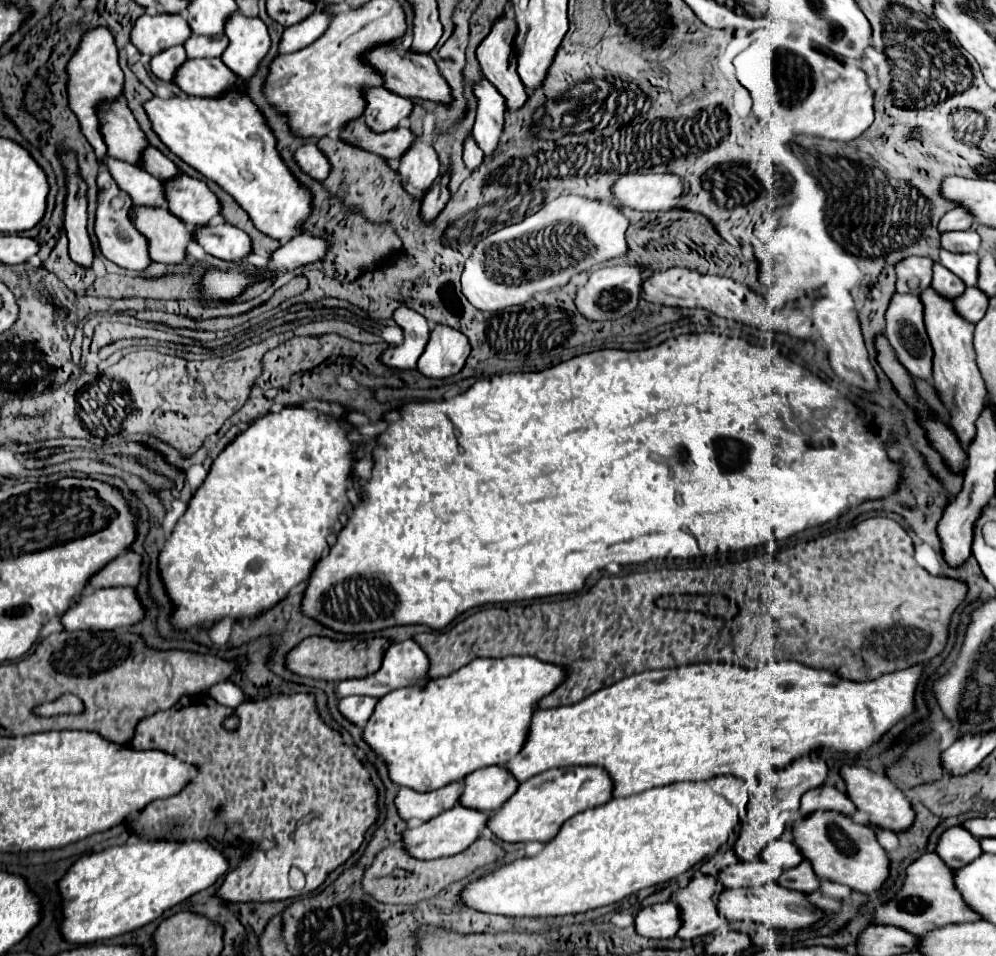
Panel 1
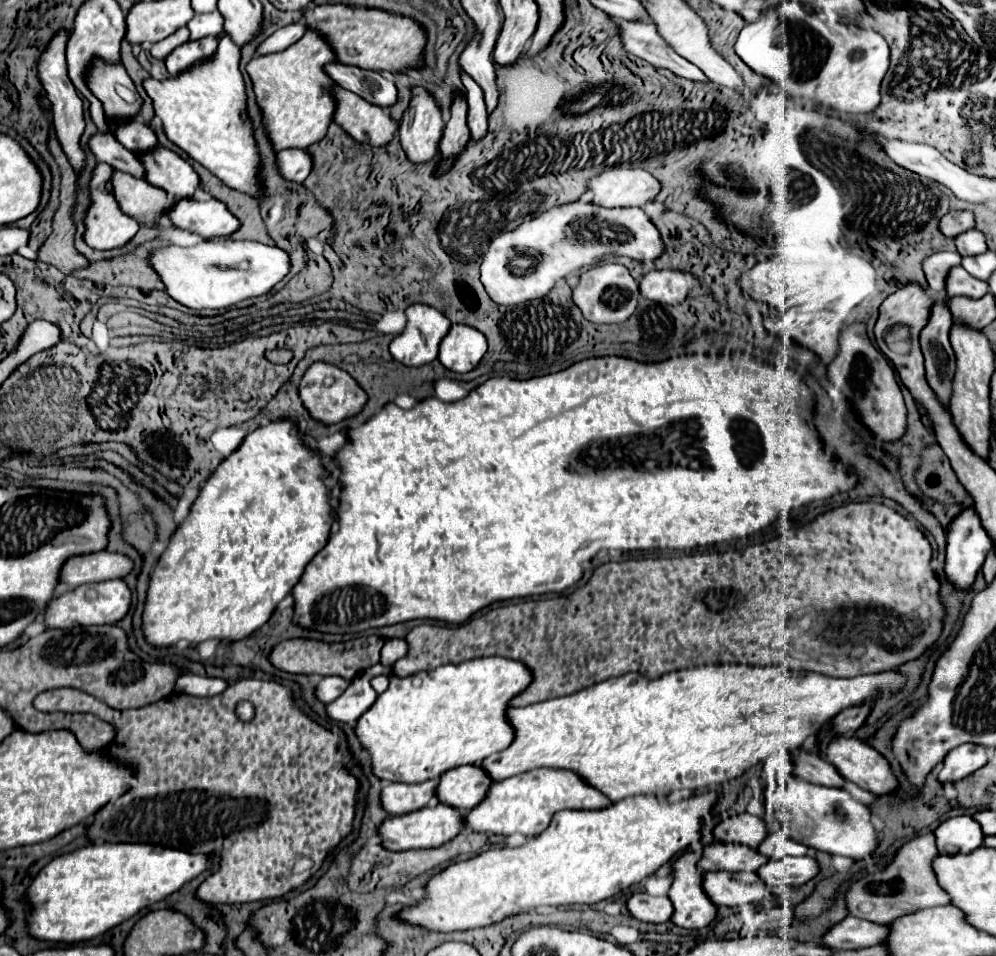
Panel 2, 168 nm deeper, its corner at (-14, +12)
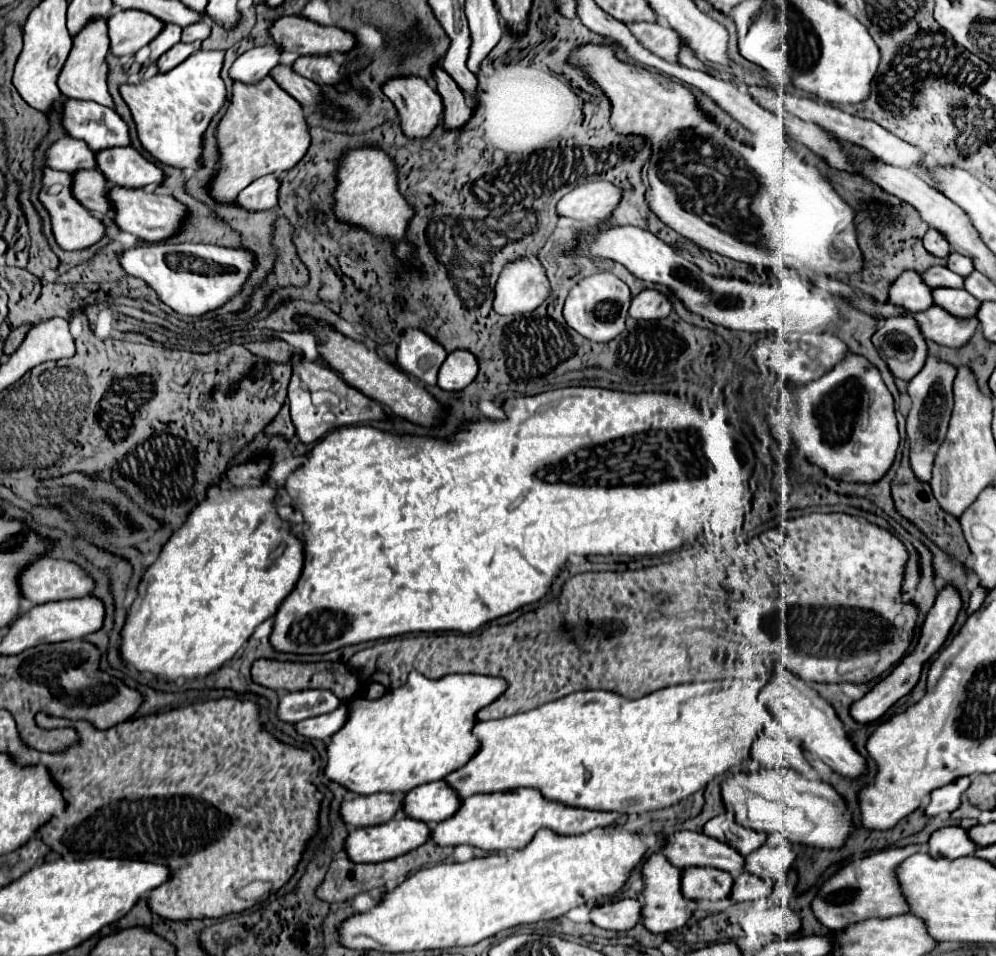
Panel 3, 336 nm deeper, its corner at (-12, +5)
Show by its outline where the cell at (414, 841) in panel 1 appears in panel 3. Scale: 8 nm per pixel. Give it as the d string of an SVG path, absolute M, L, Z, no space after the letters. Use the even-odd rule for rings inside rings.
M393 817L391 821L381 825L359 827L349 831L345 837L345 853L353 863L377 863L409 853L411 849L417 849L427 841L429 841L429 827L423 821L415 821L409 817Z

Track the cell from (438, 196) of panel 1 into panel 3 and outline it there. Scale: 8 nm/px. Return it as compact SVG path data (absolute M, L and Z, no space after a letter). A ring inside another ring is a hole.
M439 63L433 65L433 79L435 79L437 91L443 97L445 127L463 127L473 113L471 111L473 107L471 107L467 95L457 87L457 83L447 75L447 71Z

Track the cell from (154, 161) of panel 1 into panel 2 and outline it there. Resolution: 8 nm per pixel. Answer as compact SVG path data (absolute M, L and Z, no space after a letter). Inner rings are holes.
M131 120L127 124L111 124L111 132L121 144L125 144L125 148L129 148L135 154L151 152L159 146L155 132L139 120Z

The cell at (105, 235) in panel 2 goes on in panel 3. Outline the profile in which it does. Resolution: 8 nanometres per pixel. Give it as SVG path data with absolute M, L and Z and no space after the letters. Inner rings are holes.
M43 169L43 177L41 177L41 193L39 193L39 201L43 203L43 207L47 209L49 217L51 217L51 231L55 235L55 241L61 249L85 249L93 243L97 243L103 233L105 227L99 219L93 219L89 215L89 211L85 211L85 207L81 207L81 203L77 203L69 191L69 173L61 173L61 171L53 171L53 169Z

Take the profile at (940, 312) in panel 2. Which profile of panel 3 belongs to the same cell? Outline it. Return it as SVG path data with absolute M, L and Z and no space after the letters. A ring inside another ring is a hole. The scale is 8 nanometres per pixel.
M929 357L925 367L909 381L907 393L911 397L911 411L907 415L907 441L909 441L909 465L911 471L915 473L917 481L929 483L931 481L931 471L933 471L933 461L937 455L937 449L941 447L951 409L953 409L953 379L957 371L955 367L939 361L937 357Z

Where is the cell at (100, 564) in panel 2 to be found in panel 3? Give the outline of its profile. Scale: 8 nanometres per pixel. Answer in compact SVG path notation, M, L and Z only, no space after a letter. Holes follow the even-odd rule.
M37 559L19 573L21 597L31 605L85 597L93 589L93 579L75 563L59 559Z

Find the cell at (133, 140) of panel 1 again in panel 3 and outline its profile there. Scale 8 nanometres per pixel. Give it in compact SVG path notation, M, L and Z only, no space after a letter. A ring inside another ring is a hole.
M103 17L91 19L75 37L73 49L61 67L57 77L57 87L65 97L81 99L81 101L95 101L105 107L113 107L113 99L107 91L107 51L109 51L109 37L107 37L107 23Z

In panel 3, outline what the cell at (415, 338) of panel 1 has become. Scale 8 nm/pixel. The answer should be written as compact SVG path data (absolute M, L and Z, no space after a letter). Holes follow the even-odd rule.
M405 331L401 335L401 343L397 347L397 361L403 373L427 383L437 383L439 367L443 365L447 351L437 347L429 335L421 335L421 331Z

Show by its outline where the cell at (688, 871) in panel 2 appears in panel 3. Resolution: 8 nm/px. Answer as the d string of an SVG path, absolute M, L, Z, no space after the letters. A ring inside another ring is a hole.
M649 853L641 863L641 875L643 875L643 907L641 907L641 925L653 933L669 933L683 929L687 925L687 899L681 895L681 871L675 869L663 855Z

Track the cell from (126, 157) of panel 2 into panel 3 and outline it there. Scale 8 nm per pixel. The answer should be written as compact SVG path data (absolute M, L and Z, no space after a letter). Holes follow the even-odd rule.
M61 137L45 149L45 167L73 173L79 169L97 169L97 163L93 159L93 151L89 151L85 143Z

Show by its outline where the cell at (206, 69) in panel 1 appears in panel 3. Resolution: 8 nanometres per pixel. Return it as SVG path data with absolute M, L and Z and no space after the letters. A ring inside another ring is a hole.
M177 43L177 47L171 47L169 51L165 51L165 53L157 59L159 71L161 71L161 73L171 71L171 69L177 67L179 63L183 63L189 55L193 55L199 47L201 47L201 43Z

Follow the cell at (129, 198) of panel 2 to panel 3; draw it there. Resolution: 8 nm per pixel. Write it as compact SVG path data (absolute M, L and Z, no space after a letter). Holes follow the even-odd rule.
M75 171L71 175L71 195L93 215L109 215L109 201L105 201L105 191L107 191L105 177L95 171Z

